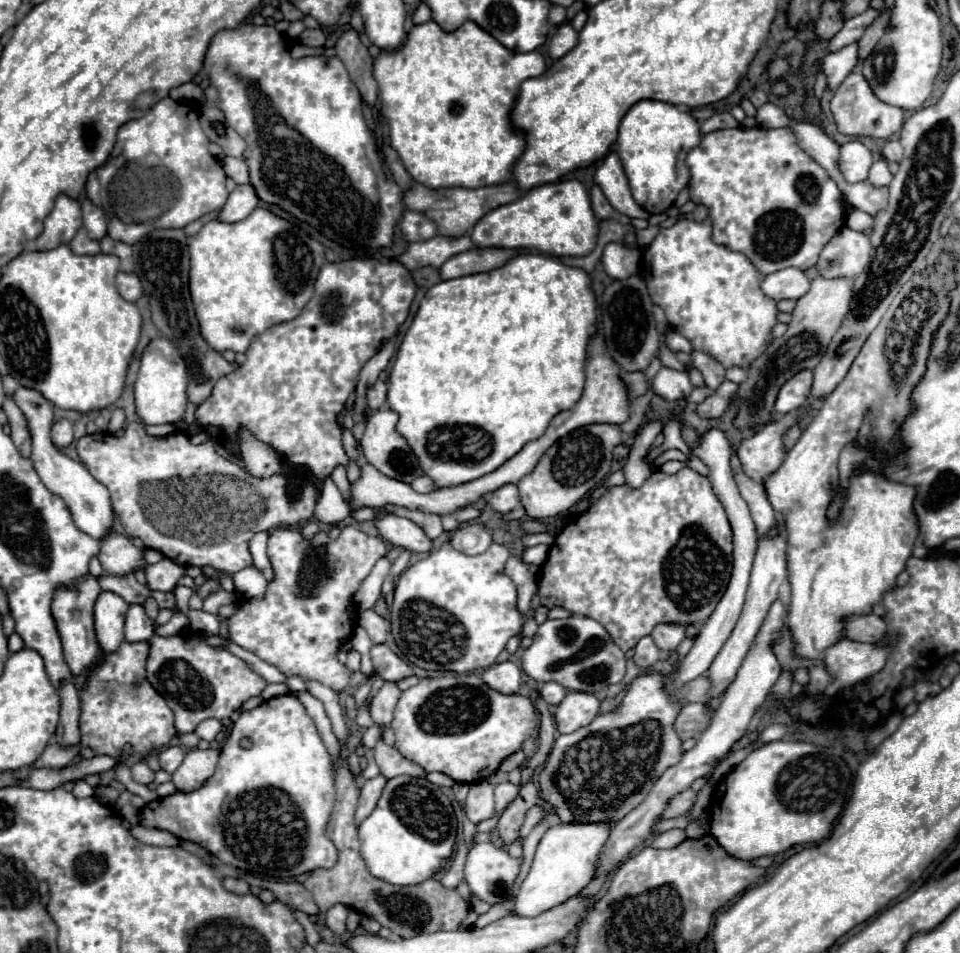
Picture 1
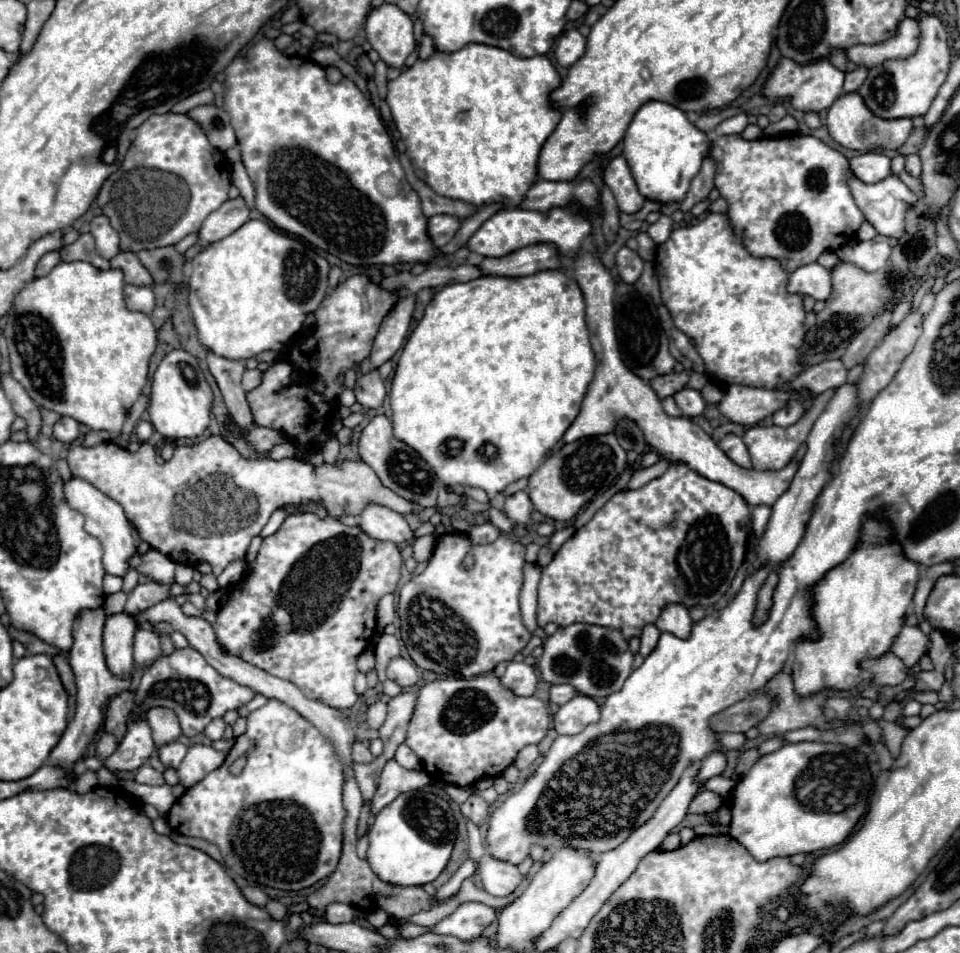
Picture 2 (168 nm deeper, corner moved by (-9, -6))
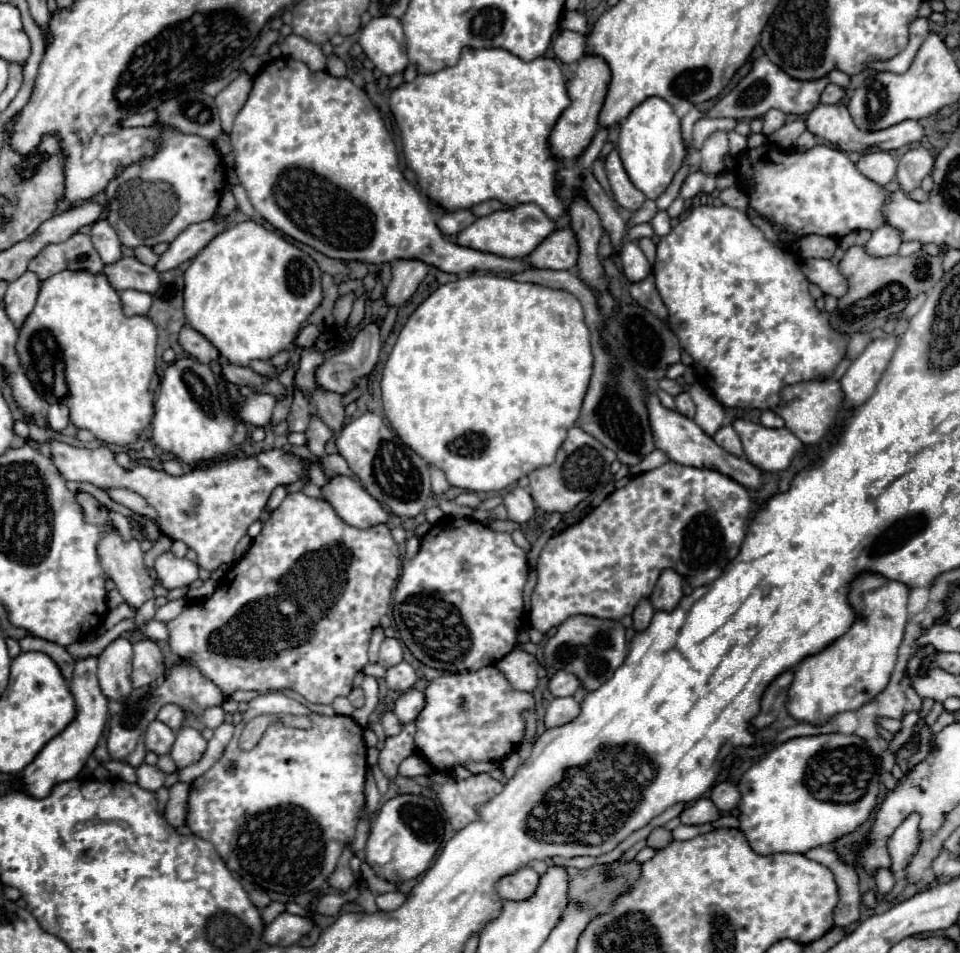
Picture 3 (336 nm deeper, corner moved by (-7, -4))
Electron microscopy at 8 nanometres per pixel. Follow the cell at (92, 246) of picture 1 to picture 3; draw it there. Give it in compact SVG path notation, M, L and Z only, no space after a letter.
M73 234L69 240L61 244L47 246L37 258L31 260L29 270L33 270L41 280L69 268L69 270L89 270L89 272L101 272L103 260L99 258L97 250L91 244L91 238L87 234Z

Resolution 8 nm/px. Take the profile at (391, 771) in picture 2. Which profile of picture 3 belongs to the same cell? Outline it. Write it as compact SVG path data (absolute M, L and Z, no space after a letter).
M409 722L407 726L403 726L403 730L397 736L387 738L385 748L379 754L379 768L385 774L387 780L393 780L399 776L399 764L415 754L415 742L413 742L413 734L415 734L415 722Z

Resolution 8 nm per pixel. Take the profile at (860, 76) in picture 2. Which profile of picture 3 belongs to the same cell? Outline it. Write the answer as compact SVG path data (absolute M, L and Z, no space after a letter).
M829 84L825 88L825 92L821 94L821 102L823 104L837 104L837 102L841 102L845 98L847 98L847 88L837 86L837 84Z

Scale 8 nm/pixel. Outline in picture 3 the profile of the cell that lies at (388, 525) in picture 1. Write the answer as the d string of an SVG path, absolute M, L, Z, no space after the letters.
M347 476L331 478L329 484L323 486L323 496L347 524L361 530L387 524L391 518L381 502L377 502L369 492L365 492Z

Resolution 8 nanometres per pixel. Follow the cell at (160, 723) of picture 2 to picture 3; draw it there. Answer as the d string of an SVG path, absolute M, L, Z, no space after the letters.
M175 704L163 706L163 708L159 710L159 714L157 714L157 720L165 722L171 730L179 730L181 724L183 724L183 718L185 718L185 712L183 712L179 706L175 706Z

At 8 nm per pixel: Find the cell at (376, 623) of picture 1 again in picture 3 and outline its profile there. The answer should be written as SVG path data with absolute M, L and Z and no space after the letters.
M385 638L379 648L379 664L383 668L391 668L403 660L403 650L395 638Z

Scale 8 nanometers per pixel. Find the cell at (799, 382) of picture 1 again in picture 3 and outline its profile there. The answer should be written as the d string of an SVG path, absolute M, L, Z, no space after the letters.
M765 410L765 412L761 414L761 424L767 426L767 428L783 428L783 426L785 426L783 418L779 418L779 416L777 416L775 412L771 412L771 410Z

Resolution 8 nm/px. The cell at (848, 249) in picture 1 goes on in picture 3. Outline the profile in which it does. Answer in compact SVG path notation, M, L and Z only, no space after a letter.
M883 224L881 228L873 230L871 240L865 244L865 252L873 254L873 258L883 258L883 256L897 254L899 246L901 246L899 232L889 224Z

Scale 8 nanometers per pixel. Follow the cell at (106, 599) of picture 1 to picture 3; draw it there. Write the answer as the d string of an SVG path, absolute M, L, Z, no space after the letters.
M115 638L99 654L97 678L109 700L123 700L131 692L131 658L131 642L127 638Z

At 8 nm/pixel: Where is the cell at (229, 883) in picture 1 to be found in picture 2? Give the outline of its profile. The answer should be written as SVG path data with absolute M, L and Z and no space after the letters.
M245 886L241 892L243 892L243 896L245 896L251 904L255 904L255 906L261 906L261 908L263 908L263 906L269 902L267 894L265 894L259 886Z

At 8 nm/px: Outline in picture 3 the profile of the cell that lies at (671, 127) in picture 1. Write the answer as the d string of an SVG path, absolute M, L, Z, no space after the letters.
M659 96L647 98L637 106L621 124L621 134L617 142L617 150L621 154L623 166L631 178L631 182L649 198L657 200L673 182L673 176L683 166L687 156L687 146L681 136L681 118L675 110Z

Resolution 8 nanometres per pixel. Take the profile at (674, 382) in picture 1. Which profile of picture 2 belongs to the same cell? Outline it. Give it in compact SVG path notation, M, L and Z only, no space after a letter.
M683 388L683 390L679 390L673 398L675 398L681 414L687 416L687 418L701 416L703 410L705 410L705 400L703 400L701 394L699 394L697 390L693 390L693 388Z

